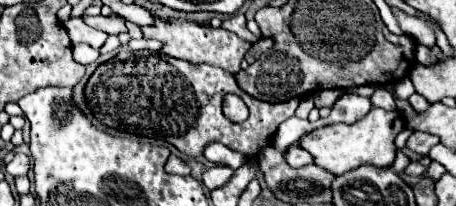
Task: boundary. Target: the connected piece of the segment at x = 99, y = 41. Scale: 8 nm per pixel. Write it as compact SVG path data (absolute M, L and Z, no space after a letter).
M81 18L67 20L63 26L65 26L67 34L69 34L71 44L89 44L91 48L99 50L105 44L105 40L107 40L107 34L103 34L103 32L91 28L91 26L87 26Z

